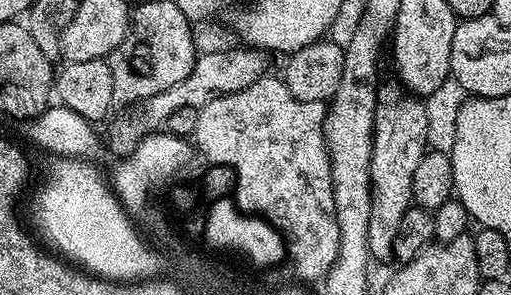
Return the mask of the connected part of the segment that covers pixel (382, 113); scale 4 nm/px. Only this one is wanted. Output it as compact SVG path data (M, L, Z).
M382 82L377 88L377 108L373 118L373 148L369 186L373 189L371 217L367 225L367 245L374 260L392 260L393 245L403 215L414 206L411 181L415 168L425 156L429 139L429 115L420 98L408 94L396 82Z

